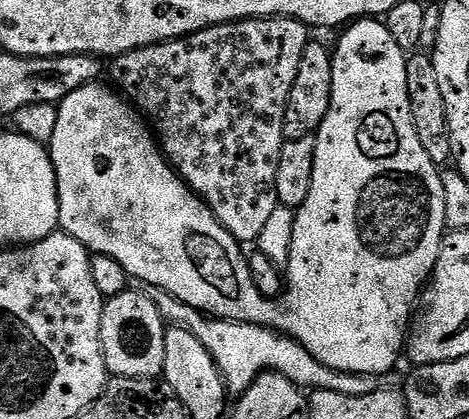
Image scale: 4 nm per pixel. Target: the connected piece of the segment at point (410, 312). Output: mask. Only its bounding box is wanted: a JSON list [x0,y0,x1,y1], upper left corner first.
[47,17,447,376]

